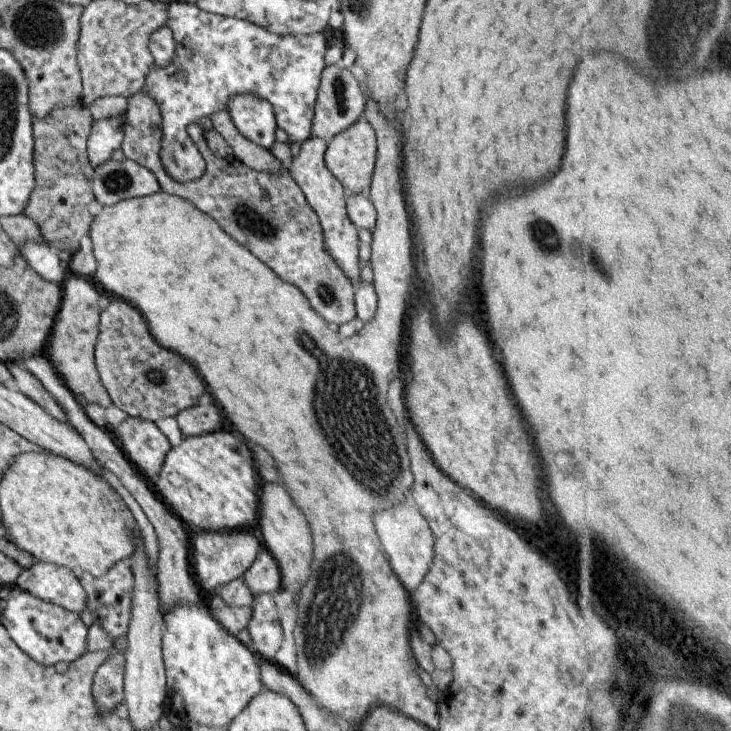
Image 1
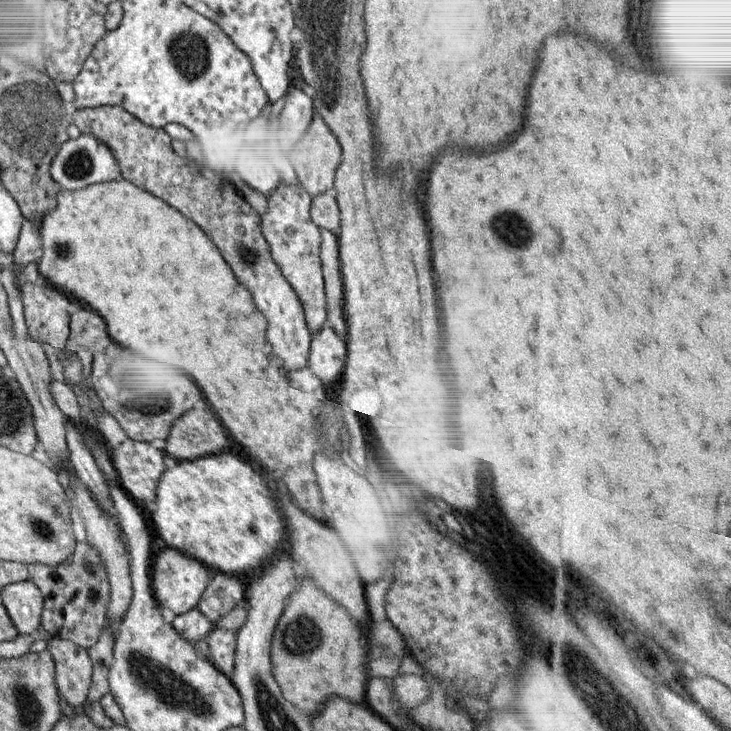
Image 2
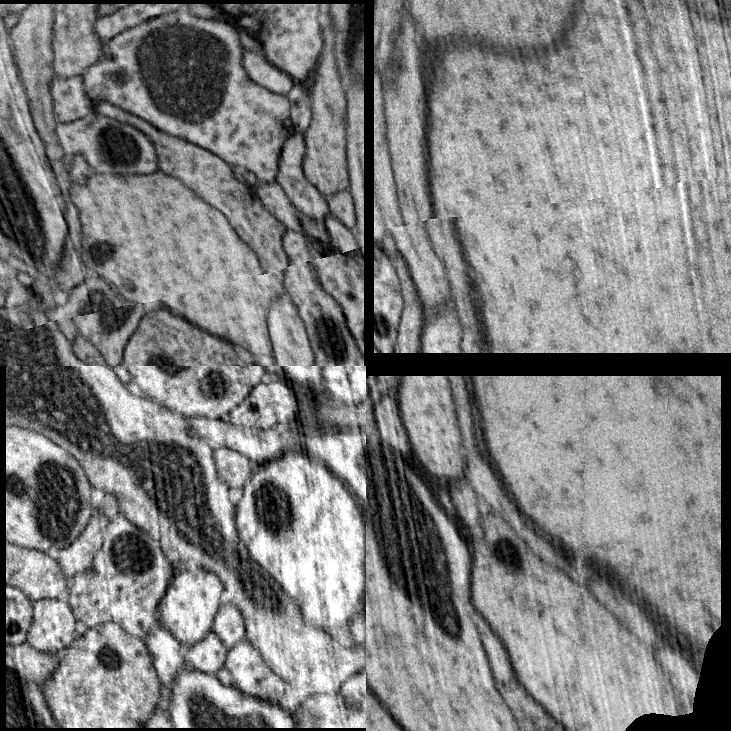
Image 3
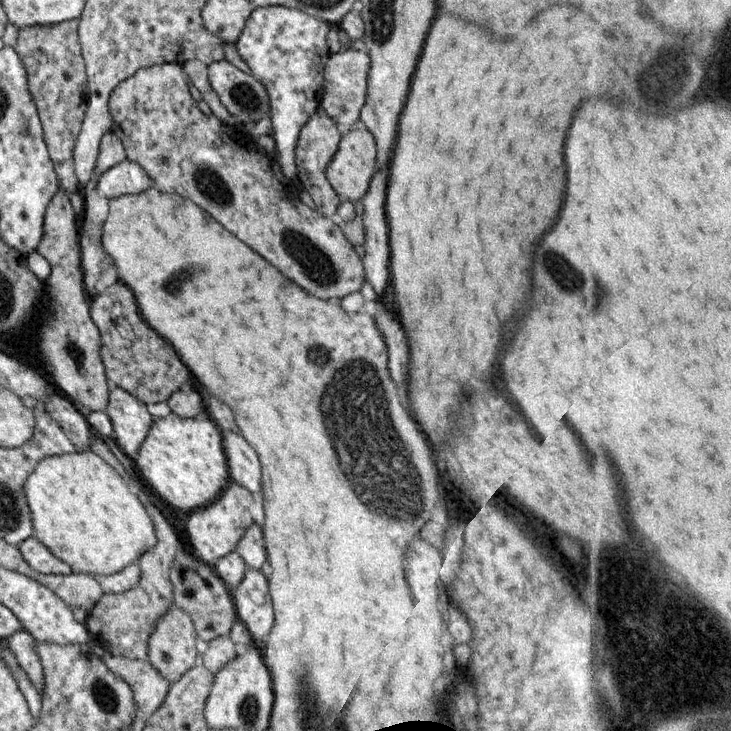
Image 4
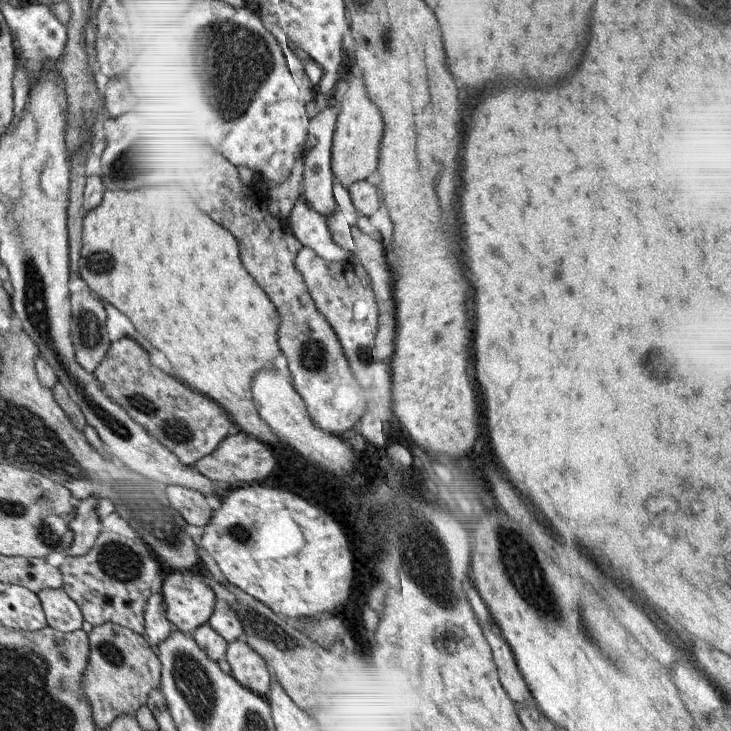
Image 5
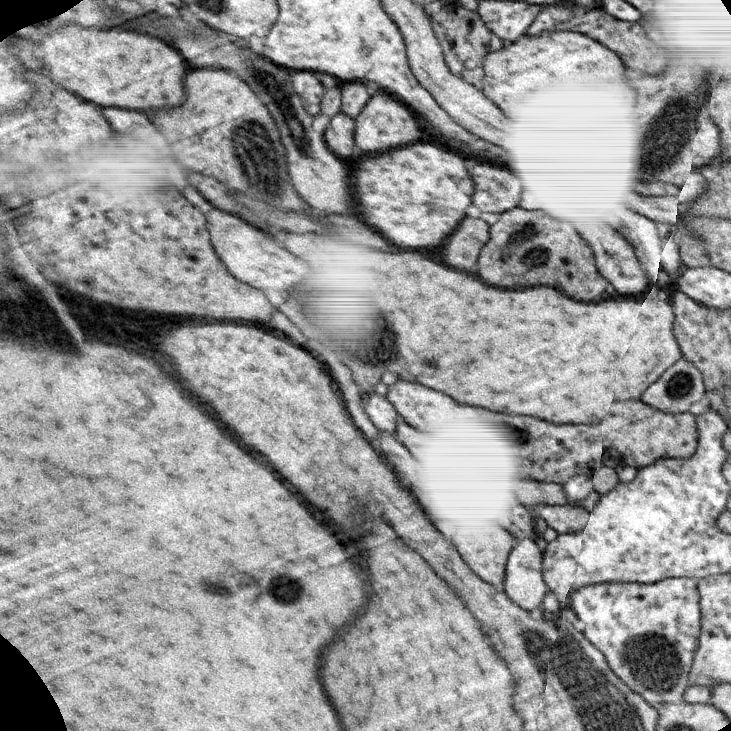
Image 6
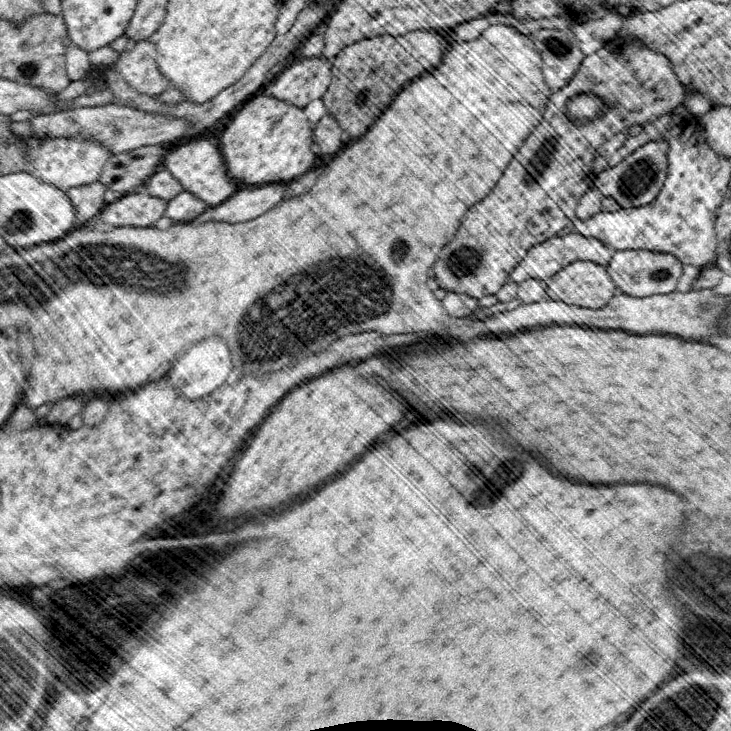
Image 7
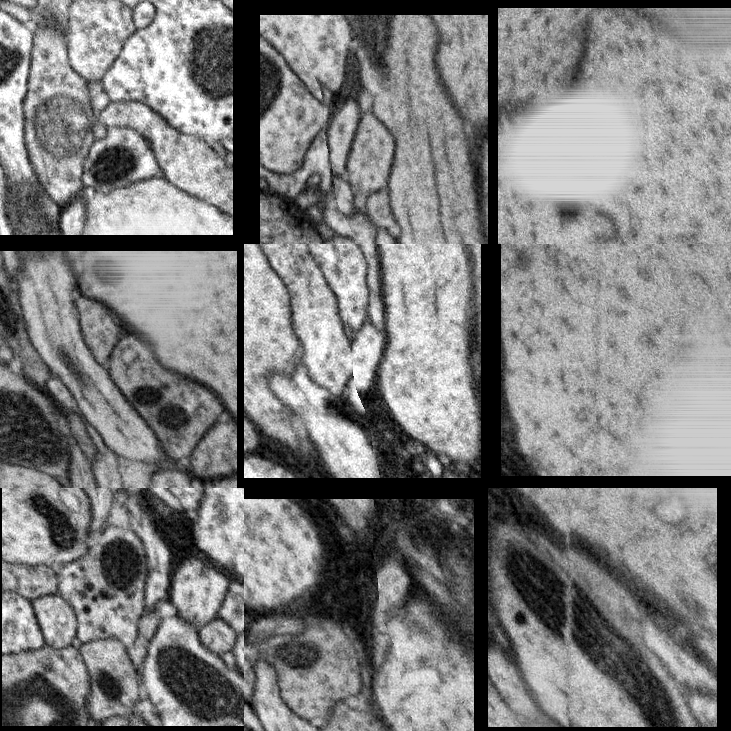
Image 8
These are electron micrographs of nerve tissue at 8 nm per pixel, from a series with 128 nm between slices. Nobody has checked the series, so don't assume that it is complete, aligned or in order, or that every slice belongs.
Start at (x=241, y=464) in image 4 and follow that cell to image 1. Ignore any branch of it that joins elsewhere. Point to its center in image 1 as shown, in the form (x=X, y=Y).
(x=285, y=534)

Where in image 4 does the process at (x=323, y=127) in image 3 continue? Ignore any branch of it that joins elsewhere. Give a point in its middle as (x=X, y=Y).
(x=349, y=173)

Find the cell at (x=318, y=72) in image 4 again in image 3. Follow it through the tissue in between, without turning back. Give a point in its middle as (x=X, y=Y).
(x=180, y=74)

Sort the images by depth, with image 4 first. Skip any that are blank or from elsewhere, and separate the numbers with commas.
4, 7, 1, 6, 2, 8, 5, 3

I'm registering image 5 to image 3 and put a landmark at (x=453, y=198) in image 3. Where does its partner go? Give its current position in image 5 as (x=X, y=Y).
(x=473, y=197)

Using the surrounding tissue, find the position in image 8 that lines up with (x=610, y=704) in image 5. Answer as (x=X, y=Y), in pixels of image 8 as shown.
(x=604, y=687)

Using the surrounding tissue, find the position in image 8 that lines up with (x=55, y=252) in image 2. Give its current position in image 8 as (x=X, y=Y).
(x=95, y=275)

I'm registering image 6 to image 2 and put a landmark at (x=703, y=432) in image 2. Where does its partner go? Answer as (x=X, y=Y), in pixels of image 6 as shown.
(x=7, y=539)

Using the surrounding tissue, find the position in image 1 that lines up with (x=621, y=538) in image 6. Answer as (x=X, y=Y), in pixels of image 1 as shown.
(x=249, y=76)

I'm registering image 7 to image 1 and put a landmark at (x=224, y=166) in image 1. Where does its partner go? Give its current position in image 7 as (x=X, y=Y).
(x=578, y=160)

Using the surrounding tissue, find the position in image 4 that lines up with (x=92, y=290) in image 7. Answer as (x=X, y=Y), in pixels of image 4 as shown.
(x=325, y=661)

